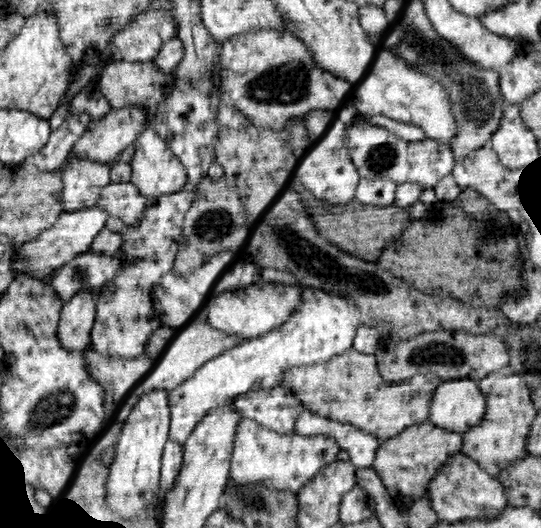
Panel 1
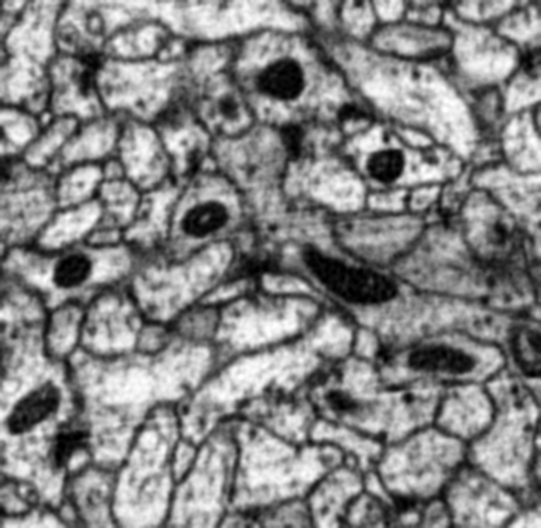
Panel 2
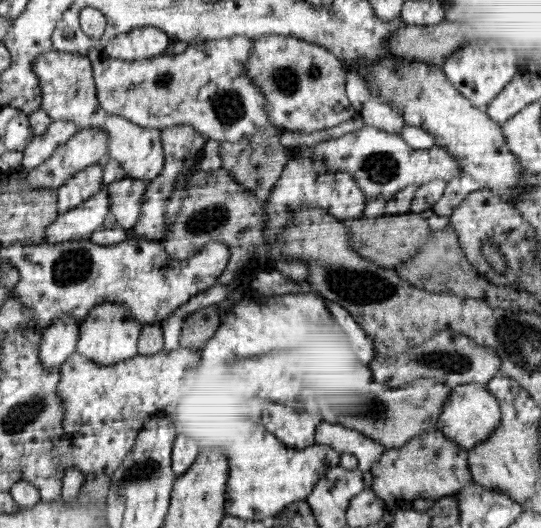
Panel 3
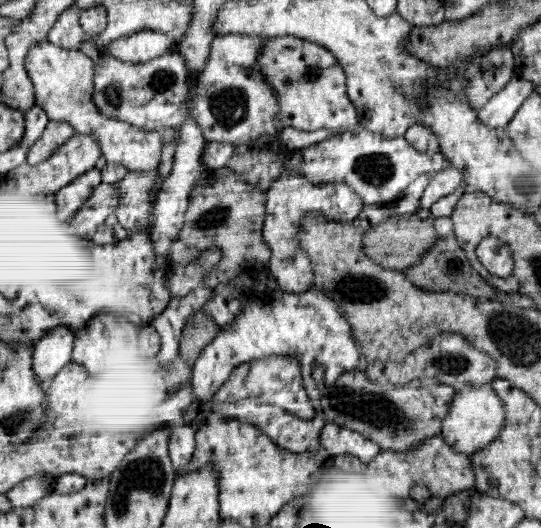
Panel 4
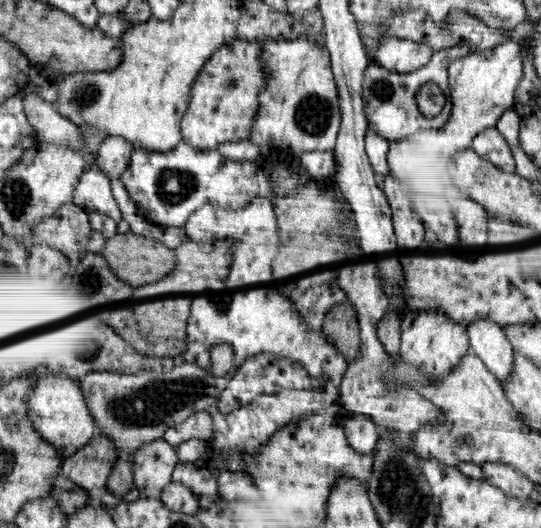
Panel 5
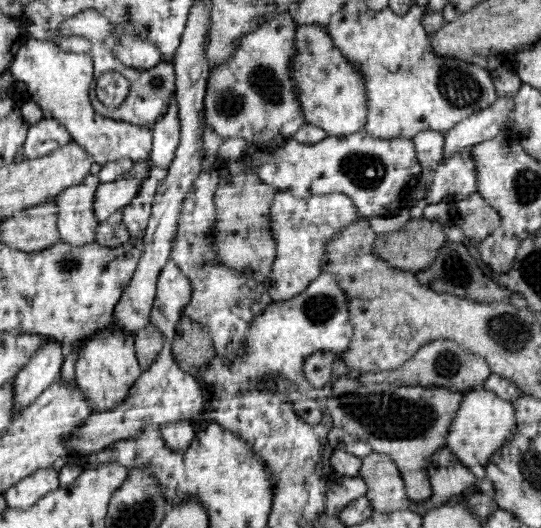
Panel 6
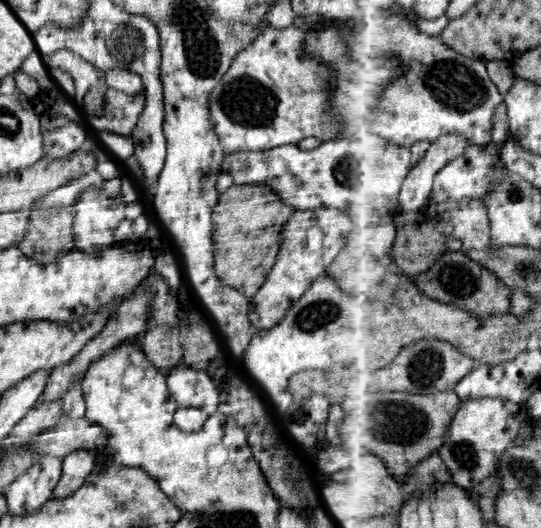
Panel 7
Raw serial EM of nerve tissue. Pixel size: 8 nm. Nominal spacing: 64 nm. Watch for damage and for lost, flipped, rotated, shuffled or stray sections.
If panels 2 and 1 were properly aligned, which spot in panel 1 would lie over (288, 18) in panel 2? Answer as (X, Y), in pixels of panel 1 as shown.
(295, 22)

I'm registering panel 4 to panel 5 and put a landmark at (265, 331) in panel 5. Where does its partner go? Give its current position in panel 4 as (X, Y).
(273, 341)

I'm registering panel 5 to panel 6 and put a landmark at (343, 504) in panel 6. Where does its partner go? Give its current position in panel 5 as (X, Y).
(194, 491)

